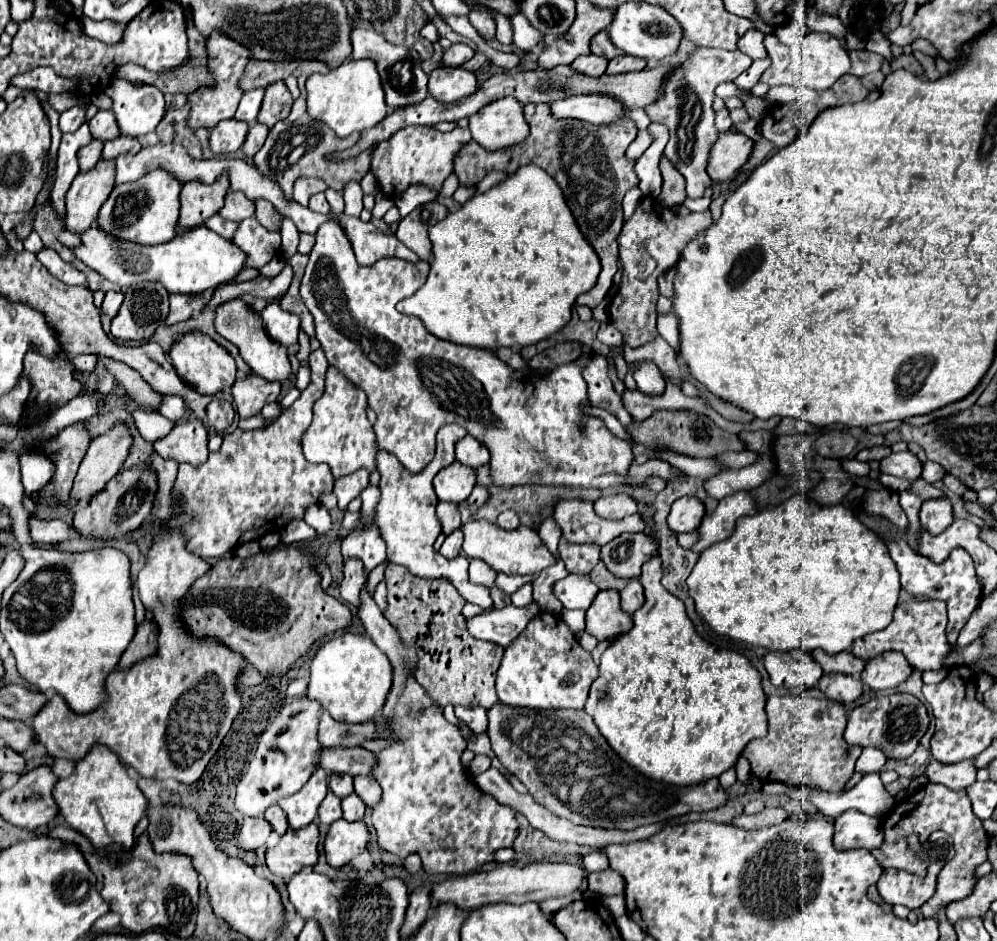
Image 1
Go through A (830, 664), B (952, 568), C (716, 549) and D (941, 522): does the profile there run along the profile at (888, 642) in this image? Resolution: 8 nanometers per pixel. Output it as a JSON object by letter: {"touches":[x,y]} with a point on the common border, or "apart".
{"A":{"touches":[857,656]},"B":{"touches":[946,615]},"C":{"touches":[879,630]},"D":"apart"}

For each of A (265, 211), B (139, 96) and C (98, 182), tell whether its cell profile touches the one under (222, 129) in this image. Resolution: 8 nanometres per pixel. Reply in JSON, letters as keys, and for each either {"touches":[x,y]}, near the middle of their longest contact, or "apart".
{"A":"apart","B":"apart","C":"apart"}

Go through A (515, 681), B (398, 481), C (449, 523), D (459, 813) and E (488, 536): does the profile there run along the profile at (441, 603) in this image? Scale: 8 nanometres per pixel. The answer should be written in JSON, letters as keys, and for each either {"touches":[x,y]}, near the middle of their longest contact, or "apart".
{"A":{"touches":[495,676]},"B":{"touches":[431,577]},"C":"apart","D":{"touches":[413,661]},"E":"apart"}

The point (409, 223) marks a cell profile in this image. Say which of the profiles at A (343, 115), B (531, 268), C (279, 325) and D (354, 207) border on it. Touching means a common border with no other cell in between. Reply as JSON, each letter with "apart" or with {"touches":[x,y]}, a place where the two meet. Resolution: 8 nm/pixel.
{"A":"apart","B":{"touches":[429,236]},"C":"apart","D":"apart"}

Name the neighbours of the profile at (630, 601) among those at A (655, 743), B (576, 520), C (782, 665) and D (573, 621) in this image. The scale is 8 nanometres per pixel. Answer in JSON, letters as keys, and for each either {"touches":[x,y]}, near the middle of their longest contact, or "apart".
{"A":{"touches":[644,596]},"B":"apart","C":"apart","D":"apart"}

